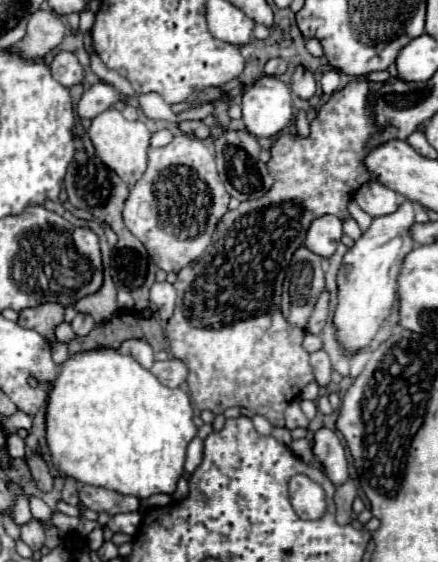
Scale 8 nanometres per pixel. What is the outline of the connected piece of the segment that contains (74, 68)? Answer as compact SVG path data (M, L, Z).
M58 51L50 63L50 71L58 83L64 87L72 87L76 83L82 83L82 67L74 53L70 51Z

